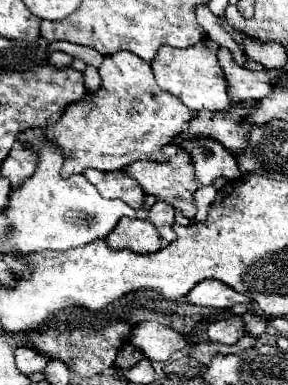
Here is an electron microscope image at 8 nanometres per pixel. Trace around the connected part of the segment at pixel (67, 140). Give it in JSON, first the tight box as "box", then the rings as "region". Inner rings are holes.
{"box":[46,52,196,178],"region":[[[116,52],[104,56],[104,62],[100,64],[98,72],[102,76],[102,88],[98,92],[88,92],[82,100],[66,106],[62,118],[46,126],[48,138],[56,142],[66,156],[66,162],[62,166],[62,176],[70,178],[72,174],[82,174],[86,168],[94,168],[102,172],[120,170],[136,160],[164,162],[162,146],[174,142],[182,134],[184,126],[194,118],[196,112],[186,108],[180,98],[174,98],[172,94],[160,90],[150,70],[150,64],[132,52]]]}

